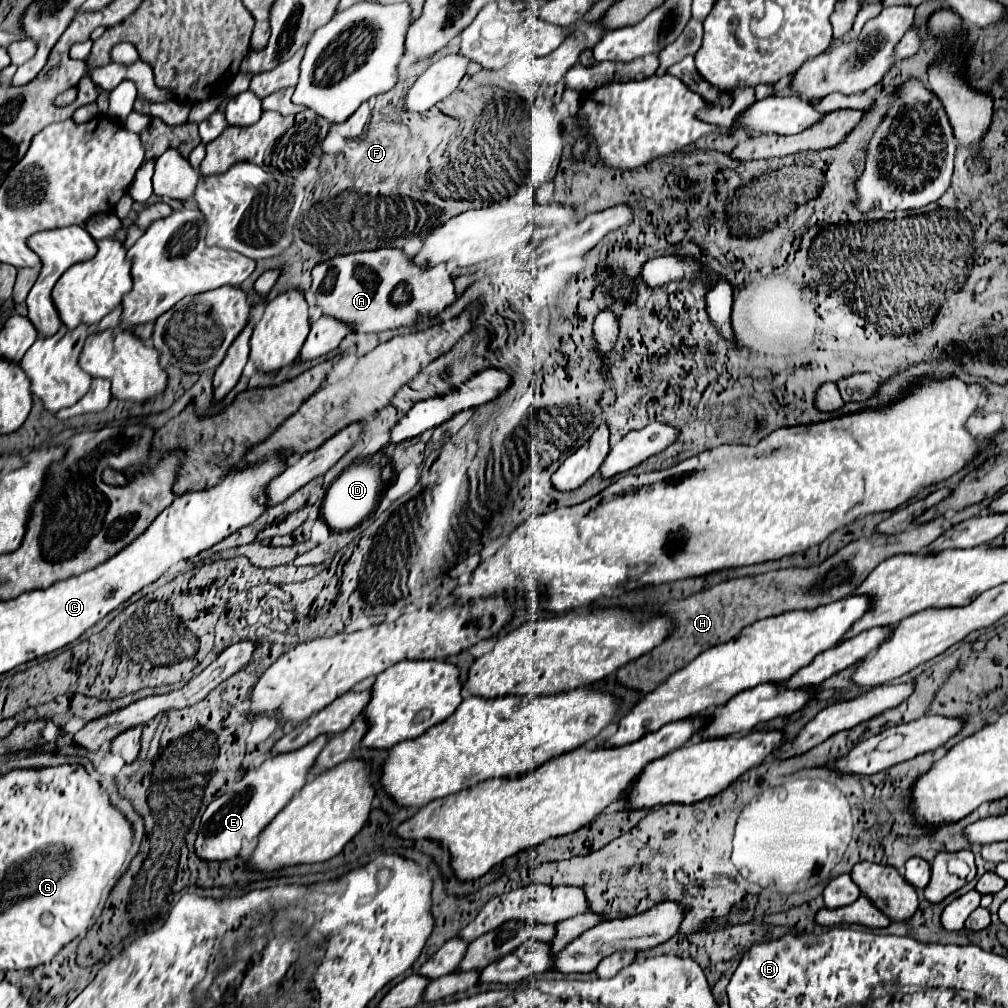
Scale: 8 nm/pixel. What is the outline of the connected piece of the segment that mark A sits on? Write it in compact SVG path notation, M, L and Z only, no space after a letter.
M402 248L352 252L316 264L312 270L312 292L326 316L350 324L354 332L382 332L410 326L418 318L434 318L456 300L452 276L444 264L414 268L410 254Z

